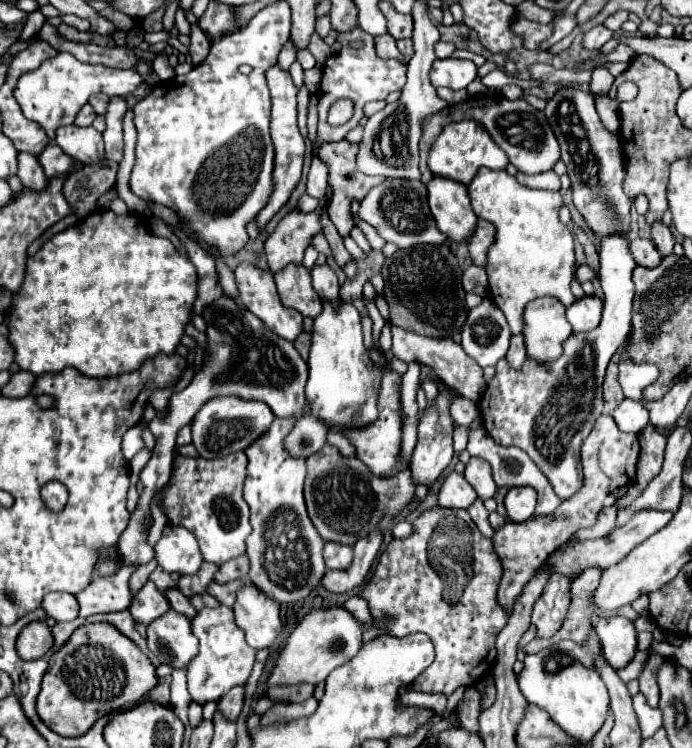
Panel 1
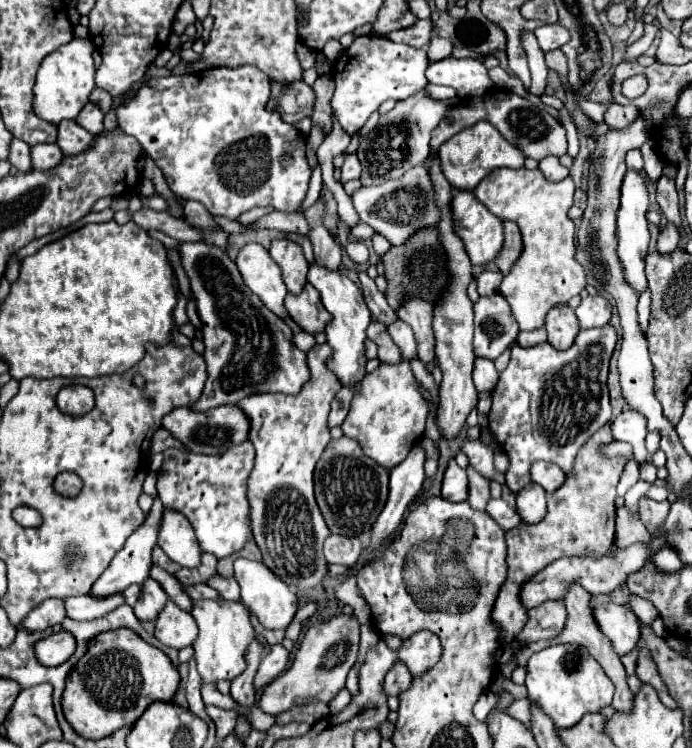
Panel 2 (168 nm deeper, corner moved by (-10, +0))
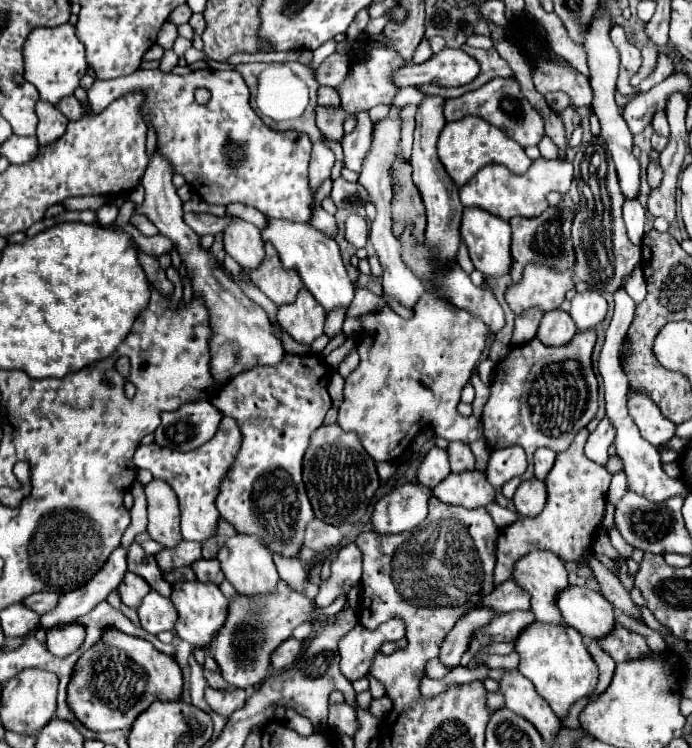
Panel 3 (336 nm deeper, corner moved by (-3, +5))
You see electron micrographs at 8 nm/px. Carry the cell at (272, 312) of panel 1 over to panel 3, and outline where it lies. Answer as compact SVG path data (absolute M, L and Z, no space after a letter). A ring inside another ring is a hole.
M236 219L224 231L224 247L242 269L256 269L264 261L264 241L260 231L242 219Z

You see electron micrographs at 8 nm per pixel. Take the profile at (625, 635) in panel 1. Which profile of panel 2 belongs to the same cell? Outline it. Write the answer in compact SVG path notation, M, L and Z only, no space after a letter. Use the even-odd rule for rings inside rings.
M603 602L593 608L595 622L603 636L611 642L619 656L631 652L639 642L639 620L627 608L613 602Z

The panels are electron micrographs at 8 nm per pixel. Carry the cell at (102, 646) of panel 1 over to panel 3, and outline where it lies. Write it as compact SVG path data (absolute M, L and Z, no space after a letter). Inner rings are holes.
M108 629L100 641L88 649L74 665L72 681L68 683L68 707L76 715L76 719L92 729L92 731L116 731L130 729L138 713L142 713L152 701L176 701L182 693L182 671L174 657L160 653L152 643L120 633L116 629Z

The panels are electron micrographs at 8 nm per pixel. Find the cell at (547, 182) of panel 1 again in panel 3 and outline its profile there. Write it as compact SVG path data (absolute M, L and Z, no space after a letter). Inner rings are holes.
M544 137L540 143L538 143L538 149L542 153L544 159L558 159L558 147L554 145L554 141L550 137Z

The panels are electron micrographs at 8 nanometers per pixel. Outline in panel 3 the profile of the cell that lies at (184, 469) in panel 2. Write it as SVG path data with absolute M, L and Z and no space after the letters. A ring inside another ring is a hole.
M224 417L218 433L212 437L212 441L204 443L202 447L188 453L180 453L168 447L160 447L156 443L140 445L134 455L134 463L140 469L148 469L154 475L154 479L162 479L174 489L180 501L182 537L186 541L204 543L206 539L214 537L218 529L220 513L216 509L216 493L220 493L220 481L224 481L224 473L232 469L232 461L236 459L238 451L240 451L240 429L232 417Z

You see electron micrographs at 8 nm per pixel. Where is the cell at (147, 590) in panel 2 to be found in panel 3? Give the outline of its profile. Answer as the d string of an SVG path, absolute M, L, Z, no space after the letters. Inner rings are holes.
M128 571L124 581L120 583L118 593L120 593L120 599L124 605L136 609L136 607L140 607L140 601L144 599L144 595L150 593L150 585L142 577L138 577L136 573Z

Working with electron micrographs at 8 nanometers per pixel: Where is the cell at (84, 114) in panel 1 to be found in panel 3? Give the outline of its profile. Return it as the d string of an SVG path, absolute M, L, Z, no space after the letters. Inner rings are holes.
M72 95L72 97L64 97L58 105L56 105L70 121L78 121L80 117L84 117L84 107L80 105L80 101Z

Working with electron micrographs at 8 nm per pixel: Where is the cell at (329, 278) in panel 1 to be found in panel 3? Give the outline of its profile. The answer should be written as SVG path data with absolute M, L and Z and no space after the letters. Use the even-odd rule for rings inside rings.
M314 143L312 147L312 159L310 159L310 189L312 195L320 189L320 185L330 179L330 171L334 165L334 153L324 143Z

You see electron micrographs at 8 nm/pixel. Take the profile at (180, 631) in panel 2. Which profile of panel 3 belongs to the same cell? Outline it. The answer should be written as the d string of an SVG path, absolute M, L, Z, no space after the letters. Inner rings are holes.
M150 591L142 599L138 607L138 615L140 615L142 629L146 629L152 635L158 635L162 631L174 631L176 617L178 617L172 601L156 591Z

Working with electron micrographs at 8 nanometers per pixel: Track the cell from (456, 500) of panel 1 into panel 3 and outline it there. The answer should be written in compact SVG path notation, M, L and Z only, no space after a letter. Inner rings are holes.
M430 449L428 455L424 457L422 465L418 467L418 479L424 487L434 489L440 481L444 481L444 477L448 477L450 473L450 465L448 465L448 453L444 449Z

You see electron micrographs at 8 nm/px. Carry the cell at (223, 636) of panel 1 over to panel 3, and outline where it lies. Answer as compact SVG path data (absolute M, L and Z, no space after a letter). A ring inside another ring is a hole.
M184 581L172 587L172 597L178 611L178 623L176 623L176 635L184 641L188 641L194 647L204 647L208 651L210 643L214 641L216 633L220 631L220 625L228 619L228 599L222 595L218 585L214 583L200 583L200 581Z

